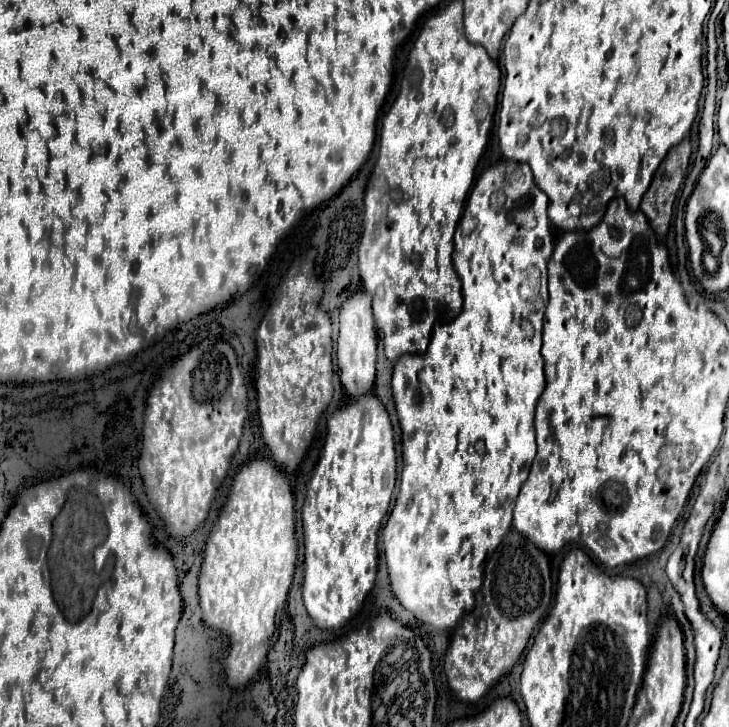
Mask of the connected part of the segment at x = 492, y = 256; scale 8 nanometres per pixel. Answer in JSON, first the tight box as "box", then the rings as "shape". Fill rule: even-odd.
{"box":[382,163,554,629],"shape":[[[504,163],[500,167],[490,167],[480,173],[480,177],[476,179],[476,183],[468,195],[464,215],[456,227],[456,233],[454,233],[452,263],[454,263],[454,271],[458,273],[458,277],[462,281],[462,295],[464,295],[462,311],[454,319],[450,319],[450,323],[442,321],[442,319],[436,321],[436,325],[432,329],[430,345],[424,353],[402,355],[394,363],[392,393],[394,393],[394,401],[396,401],[398,419],[402,425],[404,467],[402,467],[400,491],[398,491],[394,509],[390,513],[390,519],[382,531],[382,541],[384,541],[388,573],[390,573],[390,583],[392,583],[394,595],[412,615],[416,615],[420,621],[424,621],[426,625],[430,625],[434,629],[454,629],[458,619],[464,613],[470,613],[474,609],[474,599],[476,599],[476,593],[482,585],[484,563],[486,563],[488,555],[494,553],[494,547],[498,547],[498,543],[502,541],[502,535],[506,535],[506,531],[512,525],[512,509],[514,509],[518,491],[520,491],[522,483],[526,481],[530,463],[536,455],[534,409],[536,409],[536,403],[544,391],[544,369],[542,369],[540,347],[542,347],[542,317],[544,317],[544,309],[548,303],[548,295],[542,295],[542,293],[544,293],[544,281],[546,281],[546,263],[548,263],[552,249],[554,249],[554,237],[550,233],[552,225],[550,225],[546,209],[548,209],[546,193],[538,189],[538,185],[532,179],[530,169],[526,169],[524,165],[520,167],[516,163],[512,163],[512,165]]]}

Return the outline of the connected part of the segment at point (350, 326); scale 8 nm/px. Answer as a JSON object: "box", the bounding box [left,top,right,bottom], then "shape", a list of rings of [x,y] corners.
{"box":[336,291,378,397],"shape":[[[356,291],[350,295],[342,307],[340,307],[340,331],[338,331],[338,349],[336,349],[336,359],[338,359],[338,369],[340,369],[340,381],[344,385],[344,391],[350,397],[358,397],[366,391],[372,391],[374,387],[374,377],[376,377],[376,349],[378,349],[378,339],[376,339],[376,323],[372,317],[372,301],[366,291]]]}

